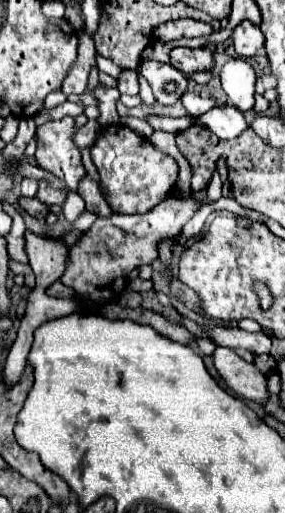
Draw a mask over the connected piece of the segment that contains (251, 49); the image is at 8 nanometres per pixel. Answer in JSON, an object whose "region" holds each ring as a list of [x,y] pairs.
{"region":[[[247,20],[241,22],[239,26],[235,26],[235,30],[233,30],[233,46],[241,58],[253,58],[257,54],[257,50],[263,48],[263,42],[265,42],[265,38],[263,38],[259,26],[255,26]]]}

